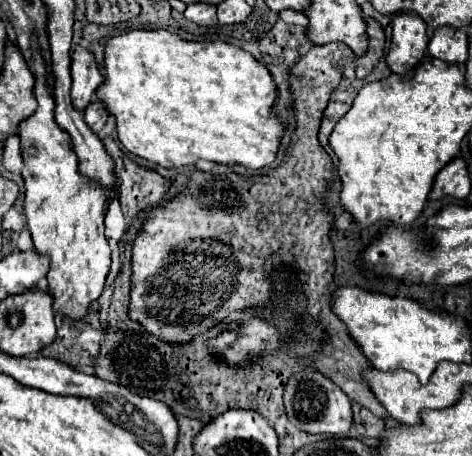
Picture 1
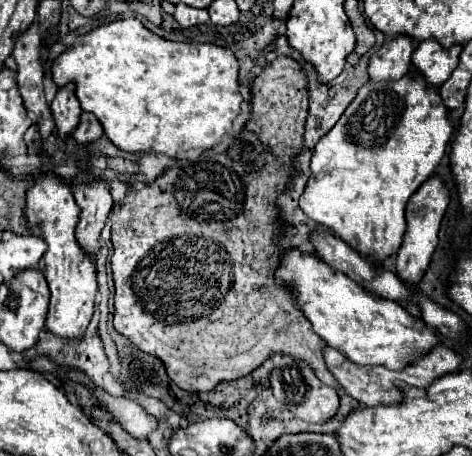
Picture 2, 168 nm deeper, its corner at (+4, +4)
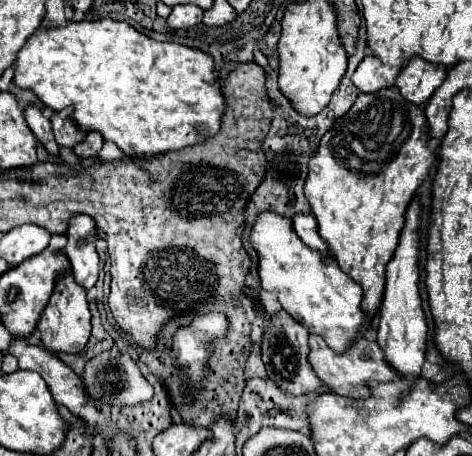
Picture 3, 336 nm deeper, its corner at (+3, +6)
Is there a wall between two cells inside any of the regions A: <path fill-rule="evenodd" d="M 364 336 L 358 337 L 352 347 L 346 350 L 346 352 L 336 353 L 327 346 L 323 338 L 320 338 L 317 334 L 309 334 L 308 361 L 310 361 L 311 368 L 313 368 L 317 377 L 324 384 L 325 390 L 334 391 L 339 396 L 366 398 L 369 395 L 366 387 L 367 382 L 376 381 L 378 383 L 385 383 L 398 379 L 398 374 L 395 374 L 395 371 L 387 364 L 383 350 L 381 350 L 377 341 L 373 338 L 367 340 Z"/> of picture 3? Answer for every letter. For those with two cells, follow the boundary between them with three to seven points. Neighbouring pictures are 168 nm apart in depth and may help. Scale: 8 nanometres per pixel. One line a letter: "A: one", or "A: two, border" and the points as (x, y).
A: one

